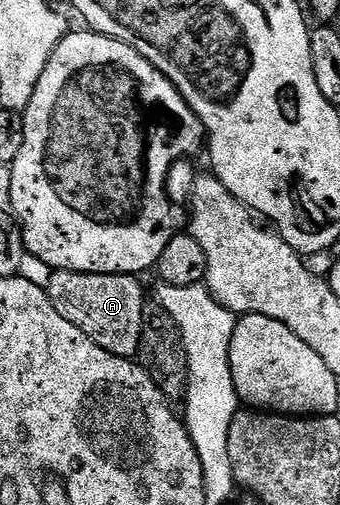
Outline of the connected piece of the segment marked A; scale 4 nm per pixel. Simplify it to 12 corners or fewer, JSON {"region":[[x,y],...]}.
{"region":[[130,273],[50,274],[53,307],[97,347],[134,358],[143,285]]}

